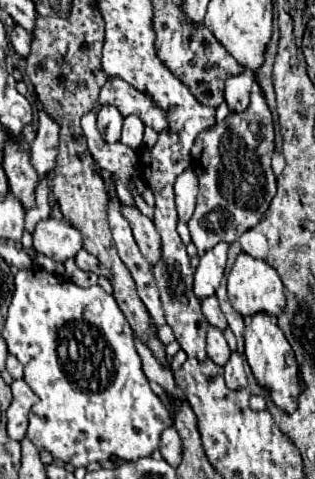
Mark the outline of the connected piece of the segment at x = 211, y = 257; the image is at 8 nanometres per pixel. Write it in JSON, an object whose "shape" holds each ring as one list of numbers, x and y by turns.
{"shape":[[224,241,214,245,210,251,206,251,200,257,200,265,194,275,194,293,198,299,214,295,214,291,220,285,220,279,224,275,226,259,228,259,228,243,224,243]]}

